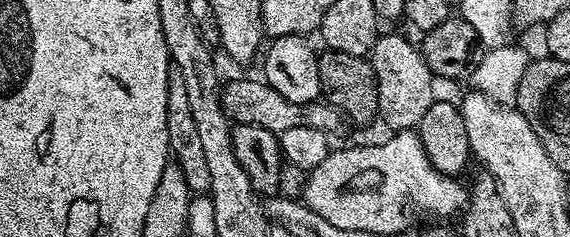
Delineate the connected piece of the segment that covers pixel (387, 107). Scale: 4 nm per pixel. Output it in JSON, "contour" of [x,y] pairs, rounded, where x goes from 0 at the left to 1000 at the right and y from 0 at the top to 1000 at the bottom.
{"contour":[[[663,143],[651,219],[651,262],[665,376],[665,502],[689,536],[682,544],[691,557],[730,540],[742,511],[742,477],[749,477],[749,460],[756,460],[763,430],[763,321],[746,266],[733,186],[704,148]]]}

